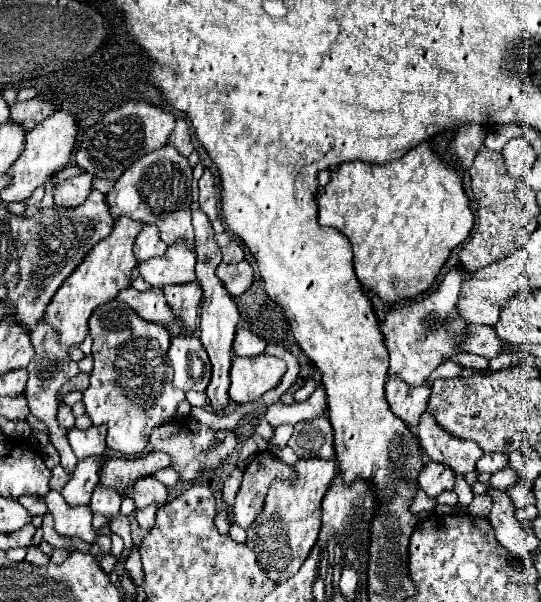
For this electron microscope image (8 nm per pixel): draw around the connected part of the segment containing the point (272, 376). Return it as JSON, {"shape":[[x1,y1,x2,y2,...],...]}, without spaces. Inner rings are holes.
{"shape":[[259,354,259,356,247,356,247,358,233,358,231,366,231,388,229,398,237,404,255,402,261,398,267,390,275,388,287,366,281,358]]}

